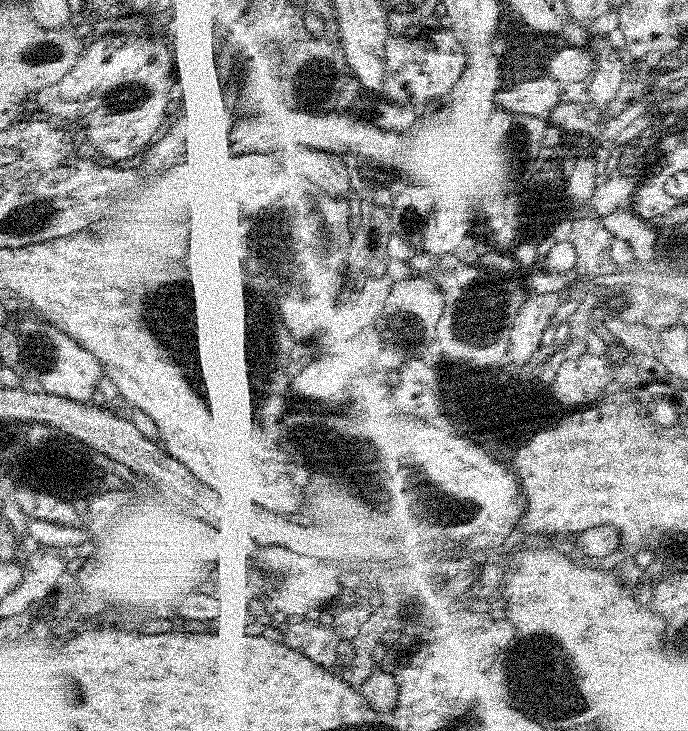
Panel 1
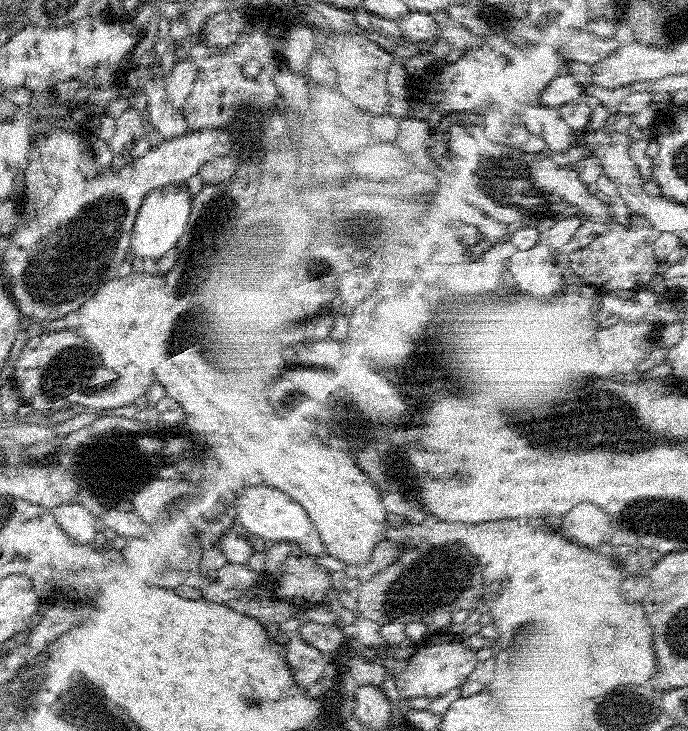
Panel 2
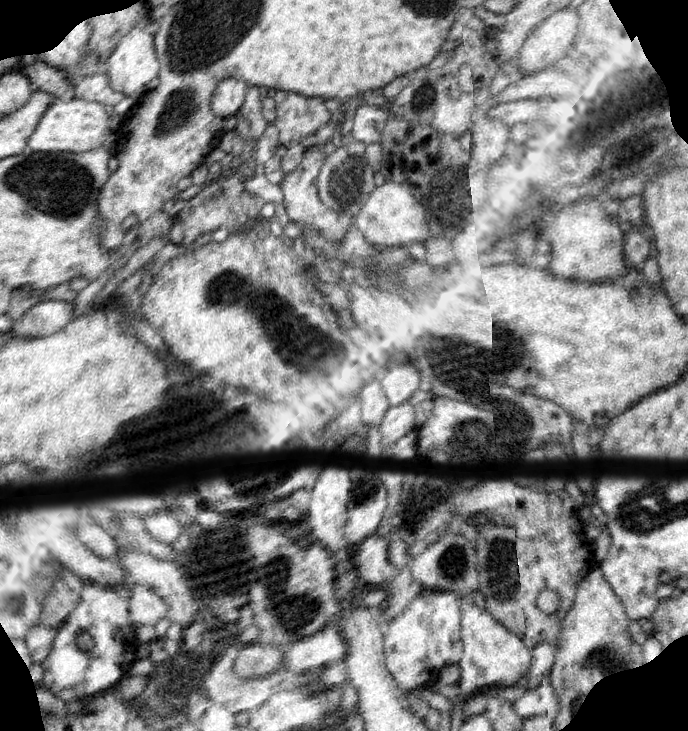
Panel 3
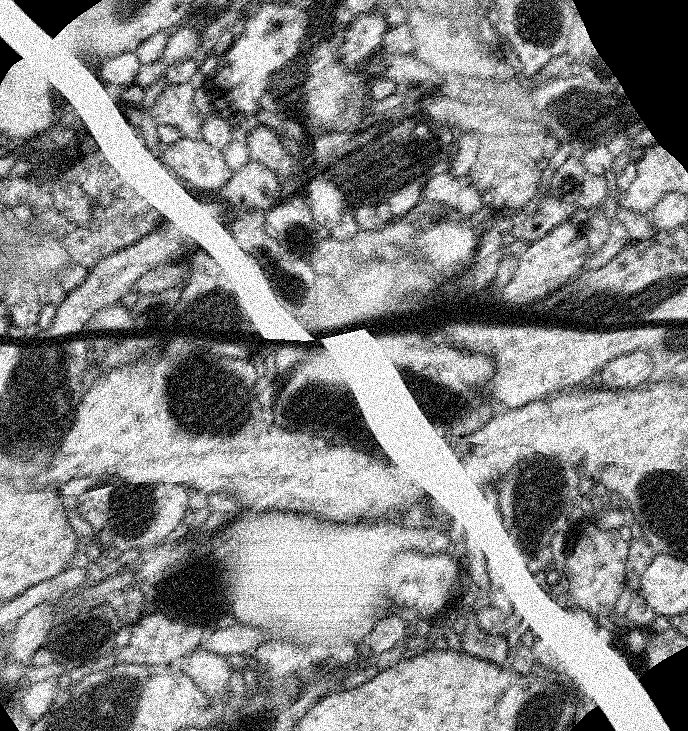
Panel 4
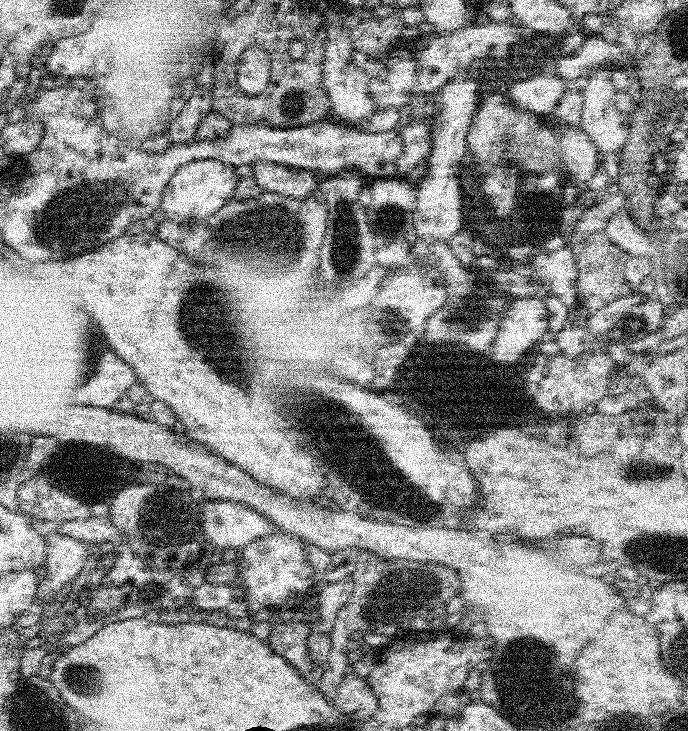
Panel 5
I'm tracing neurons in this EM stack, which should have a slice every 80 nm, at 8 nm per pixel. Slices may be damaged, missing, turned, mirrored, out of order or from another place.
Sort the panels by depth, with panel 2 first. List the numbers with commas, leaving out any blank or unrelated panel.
2, 4, 5, 1, 3

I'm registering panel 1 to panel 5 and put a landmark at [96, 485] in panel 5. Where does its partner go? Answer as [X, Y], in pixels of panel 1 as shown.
[83, 484]

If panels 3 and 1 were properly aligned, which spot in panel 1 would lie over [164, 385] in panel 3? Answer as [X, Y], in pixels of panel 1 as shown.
[530, 460]

